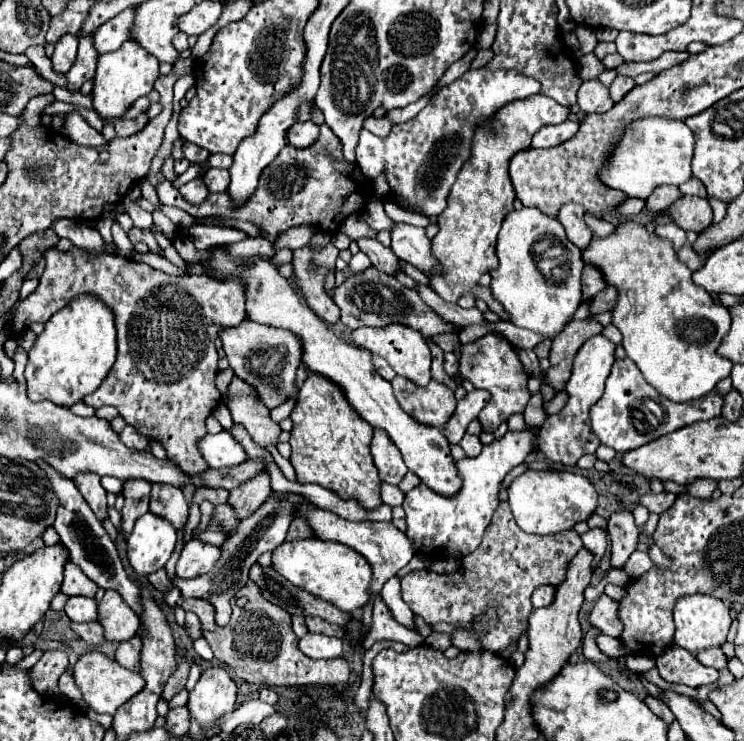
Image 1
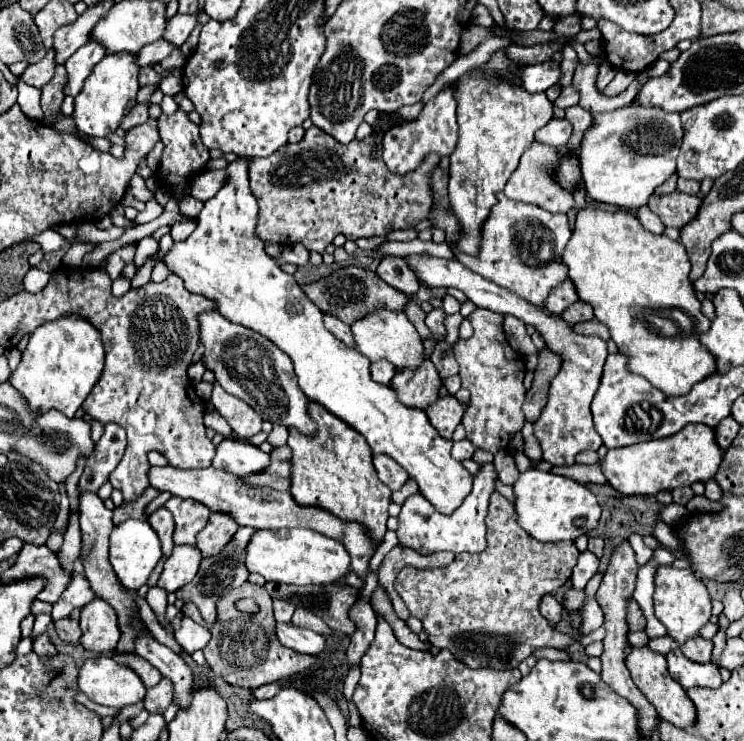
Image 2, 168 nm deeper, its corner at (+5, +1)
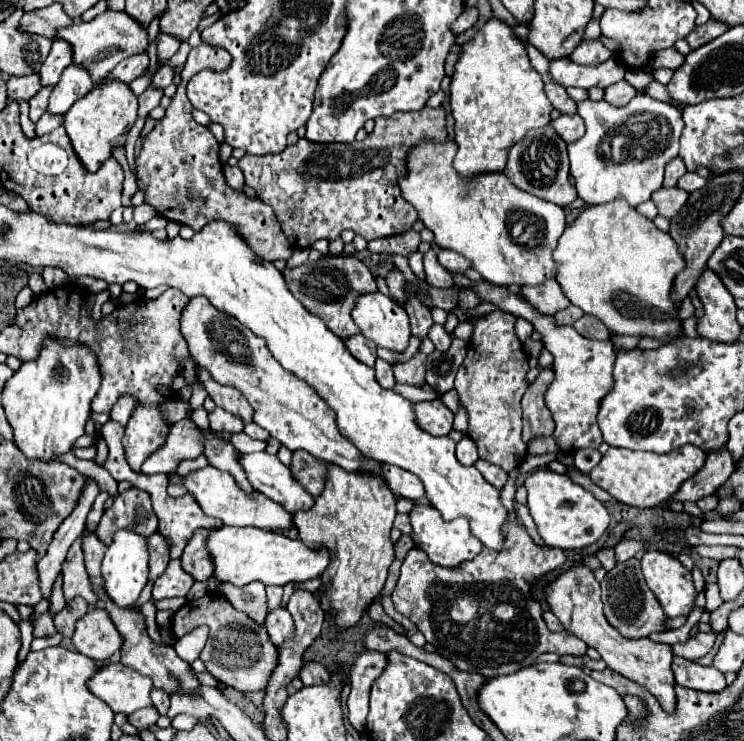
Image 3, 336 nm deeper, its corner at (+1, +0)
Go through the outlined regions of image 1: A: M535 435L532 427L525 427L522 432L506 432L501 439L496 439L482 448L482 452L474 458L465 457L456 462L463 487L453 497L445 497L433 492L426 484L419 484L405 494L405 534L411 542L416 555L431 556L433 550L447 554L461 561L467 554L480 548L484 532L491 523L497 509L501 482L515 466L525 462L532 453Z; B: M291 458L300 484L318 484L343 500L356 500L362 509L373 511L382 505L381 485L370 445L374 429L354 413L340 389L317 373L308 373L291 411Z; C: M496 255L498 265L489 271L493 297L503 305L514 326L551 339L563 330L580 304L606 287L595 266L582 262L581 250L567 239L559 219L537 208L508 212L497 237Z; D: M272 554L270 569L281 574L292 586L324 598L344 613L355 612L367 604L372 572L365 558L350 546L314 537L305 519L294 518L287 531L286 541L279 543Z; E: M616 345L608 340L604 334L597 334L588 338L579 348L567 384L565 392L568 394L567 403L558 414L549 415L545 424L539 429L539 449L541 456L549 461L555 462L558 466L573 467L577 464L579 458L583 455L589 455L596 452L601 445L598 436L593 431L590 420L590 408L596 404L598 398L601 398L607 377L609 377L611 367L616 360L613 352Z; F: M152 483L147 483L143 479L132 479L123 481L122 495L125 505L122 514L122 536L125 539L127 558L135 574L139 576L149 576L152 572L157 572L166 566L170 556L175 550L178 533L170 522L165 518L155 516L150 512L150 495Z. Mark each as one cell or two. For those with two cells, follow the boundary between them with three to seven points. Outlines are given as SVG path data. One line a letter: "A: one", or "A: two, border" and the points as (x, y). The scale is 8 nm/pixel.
A: one
B: one
C: two, border (585, 265), (579, 276), (581, 287), (580, 303)
D: two, border (313, 537), (296, 538), (286, 541)
E: one
F: two, border (149, 511), (143, 513), (134, 522), (126, 535), (126, 539)

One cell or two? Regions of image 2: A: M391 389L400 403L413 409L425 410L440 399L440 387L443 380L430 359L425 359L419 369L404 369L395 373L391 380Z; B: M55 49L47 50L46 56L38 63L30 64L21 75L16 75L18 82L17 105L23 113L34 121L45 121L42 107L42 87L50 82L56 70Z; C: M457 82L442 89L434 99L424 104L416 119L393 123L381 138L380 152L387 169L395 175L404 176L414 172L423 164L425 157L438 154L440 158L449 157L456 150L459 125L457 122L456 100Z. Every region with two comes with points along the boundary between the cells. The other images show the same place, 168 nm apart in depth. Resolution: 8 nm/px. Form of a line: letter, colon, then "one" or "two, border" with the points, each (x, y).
A: one
B: two, border (21, 75), (21, 78), (27, 84), (40, 88)
C: one

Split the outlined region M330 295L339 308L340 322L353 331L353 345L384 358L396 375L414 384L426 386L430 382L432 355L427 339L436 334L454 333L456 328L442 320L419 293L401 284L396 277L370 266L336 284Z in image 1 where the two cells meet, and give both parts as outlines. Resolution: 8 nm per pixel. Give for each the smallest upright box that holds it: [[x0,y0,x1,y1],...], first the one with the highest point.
[[330,266,454,339],[352,323,432,386]]

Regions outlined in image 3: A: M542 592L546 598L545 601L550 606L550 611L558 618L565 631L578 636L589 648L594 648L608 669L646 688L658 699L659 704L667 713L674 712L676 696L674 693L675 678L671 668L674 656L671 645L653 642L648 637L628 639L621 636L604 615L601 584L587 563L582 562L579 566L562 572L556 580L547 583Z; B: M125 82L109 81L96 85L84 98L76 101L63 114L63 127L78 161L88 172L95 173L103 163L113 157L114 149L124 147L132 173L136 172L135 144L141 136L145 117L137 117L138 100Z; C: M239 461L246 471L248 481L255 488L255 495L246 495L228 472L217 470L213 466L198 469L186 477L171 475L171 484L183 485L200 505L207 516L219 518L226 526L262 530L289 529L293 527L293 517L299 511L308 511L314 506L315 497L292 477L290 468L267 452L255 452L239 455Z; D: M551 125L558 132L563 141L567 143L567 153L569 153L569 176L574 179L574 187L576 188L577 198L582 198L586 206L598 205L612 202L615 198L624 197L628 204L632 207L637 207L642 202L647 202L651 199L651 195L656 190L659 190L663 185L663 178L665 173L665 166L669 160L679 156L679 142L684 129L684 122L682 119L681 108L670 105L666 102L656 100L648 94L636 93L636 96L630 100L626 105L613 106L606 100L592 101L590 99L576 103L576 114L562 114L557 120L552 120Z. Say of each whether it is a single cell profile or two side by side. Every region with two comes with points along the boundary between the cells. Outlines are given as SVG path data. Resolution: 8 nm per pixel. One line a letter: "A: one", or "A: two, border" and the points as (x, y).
A: one
B: two, border (137, 117), (125, 133), (124, 146)
C: two, border (256, 491), (279, 503), (293, 516)
D: two, border (575, 114), (584, 123), (585, 130), (580, 137), (567, 144)

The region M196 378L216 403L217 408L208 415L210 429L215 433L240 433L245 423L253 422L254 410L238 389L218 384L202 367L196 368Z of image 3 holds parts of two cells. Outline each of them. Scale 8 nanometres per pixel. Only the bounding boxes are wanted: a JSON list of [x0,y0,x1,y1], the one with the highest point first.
[[196,367,254,423],[208,408,244,433]]

